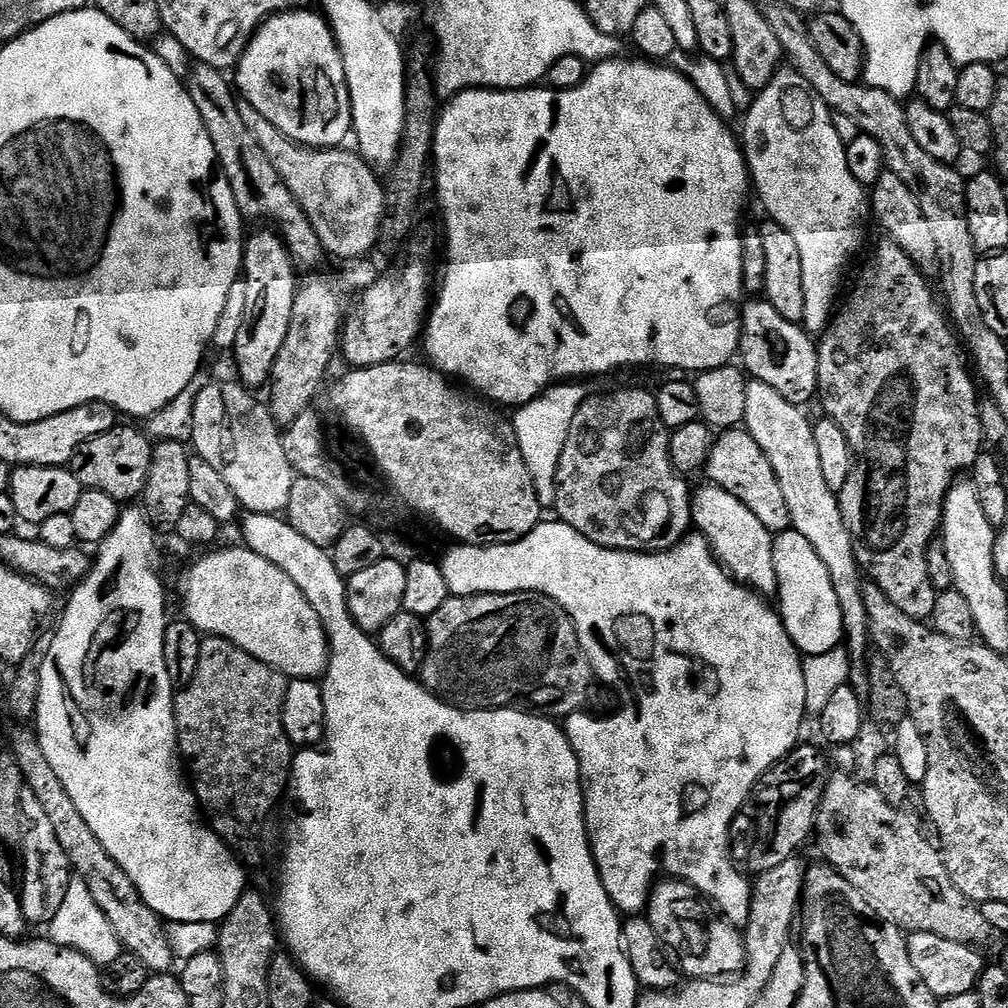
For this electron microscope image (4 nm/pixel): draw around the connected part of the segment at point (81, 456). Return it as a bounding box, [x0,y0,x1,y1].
[70,426,153,502]

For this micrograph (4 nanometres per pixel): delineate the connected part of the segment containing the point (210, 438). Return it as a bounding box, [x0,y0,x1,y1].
[190,382,294,516]

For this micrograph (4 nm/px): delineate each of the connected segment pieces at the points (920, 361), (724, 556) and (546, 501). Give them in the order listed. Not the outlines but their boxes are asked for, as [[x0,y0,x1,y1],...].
[[818,239,985,622],[692,482,778,598],[511,383,590,510]]

